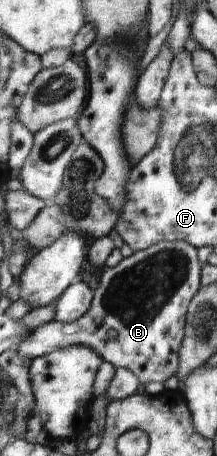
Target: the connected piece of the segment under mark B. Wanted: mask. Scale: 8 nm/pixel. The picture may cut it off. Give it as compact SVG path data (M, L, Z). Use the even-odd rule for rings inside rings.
M164 240L135 251L129 257L122 258L115 267L102 270L98 287L94 290L91 310L83 318L67 324L54 320L37 327L16 350L22 357L32 361L55 349L84 345L99 352L104 361L109 361L115 368L126 368L134 372L143 387L155 381L165 382L177 375L179 349L185 335L186 312L190 300L200 289L200 262L194 246L182 240Z

